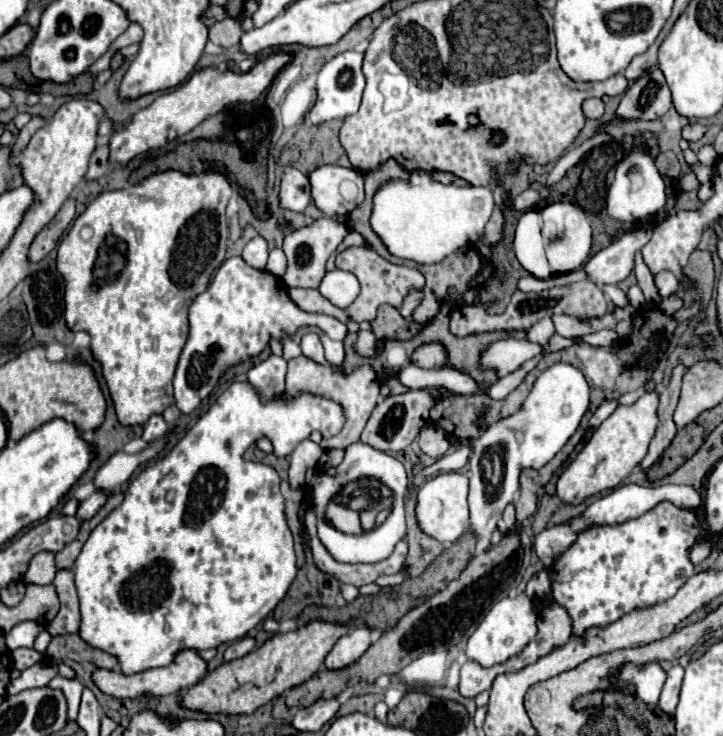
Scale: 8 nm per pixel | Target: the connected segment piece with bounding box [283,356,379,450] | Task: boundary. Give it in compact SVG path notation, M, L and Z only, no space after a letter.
M299 356L295 360L289 360L289 372L287 372L287 388L283 398L293 400L301 394L313 394L313 396L327 396L327 400L335 400L343 412L345 412L345 426L343 430L327 440L321 440L321 448L329 450L329 448L347 448L349 444L357 442L377 400L379 400L379 380L377 374L371 370L369 365L363 365L355 369L350 374L343 374L339 370L333 370L331 364L315 364L313 360Z

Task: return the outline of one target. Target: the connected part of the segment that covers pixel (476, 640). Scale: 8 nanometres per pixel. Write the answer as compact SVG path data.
M519 594L517 598L505 598L497 602L483 622L477 626L477 630L471 634L467 648L469 648L469 660L475 660L477 664L483 664L483 668L491 668L493 664L501 664L503 660L509 660L511 656L519 656L523 648L527 646L527 640L535 636L539 616L535 616L533 600L525 594Z

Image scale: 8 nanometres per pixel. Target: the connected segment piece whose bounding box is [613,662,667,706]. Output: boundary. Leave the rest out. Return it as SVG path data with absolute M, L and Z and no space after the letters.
M657 662L647 666L627 664L619 670L617 680L613 680L613 690L617 690L621 684L635 686L635 698L653 706L659 700L659 692L663 688L665 676L667 676L665 670Z

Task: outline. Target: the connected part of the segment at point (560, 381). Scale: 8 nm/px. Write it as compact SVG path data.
M559 362L535 380L533 390L517 414L491 424L485 434L473 442L469 456L469 522L477 540L491 540L505 506L517 500L521 468L541 468L555 458L555 454L575 434L587 408L589 386L585 376L571 364Z

